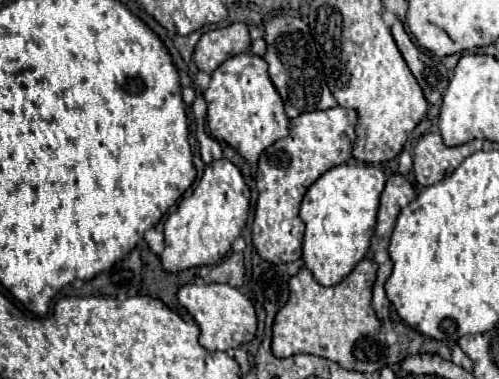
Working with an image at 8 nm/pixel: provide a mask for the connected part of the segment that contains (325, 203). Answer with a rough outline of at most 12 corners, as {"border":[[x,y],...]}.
{"border":[[346,163],[306,191],[302,259],[320,285],[366,255],[388,175]]}

